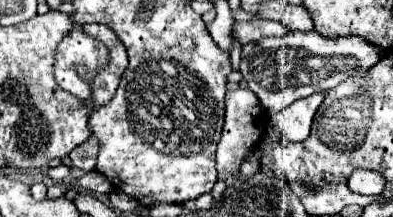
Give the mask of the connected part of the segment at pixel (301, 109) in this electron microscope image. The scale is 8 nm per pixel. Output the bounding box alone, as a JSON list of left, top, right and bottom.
[271,93,324,141]

